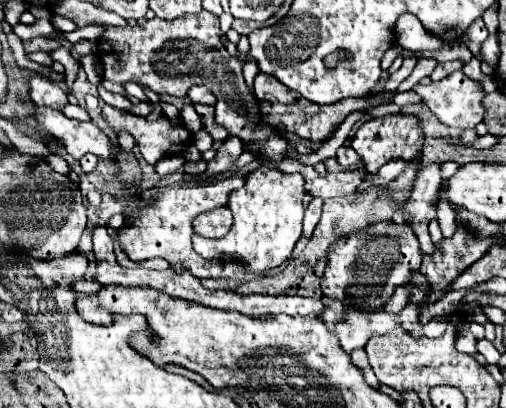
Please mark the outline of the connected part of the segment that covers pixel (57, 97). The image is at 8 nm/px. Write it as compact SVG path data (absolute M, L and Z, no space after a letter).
M33 74L29 78L29 96L33 100L35 106L49 106L49 108L57 108L57 110L63 110L69 100L67 100L67 92L63 92L59 86L55 86L53 82L47 82L43 80L41 76Z

